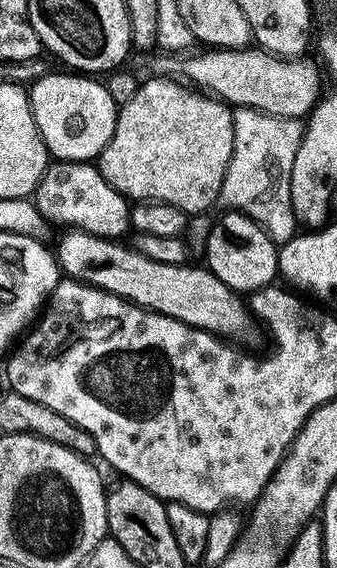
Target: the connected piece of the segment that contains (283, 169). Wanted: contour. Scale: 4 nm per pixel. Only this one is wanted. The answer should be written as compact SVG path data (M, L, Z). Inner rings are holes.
M234 110L234 155L224 180L220 199L227 211L246 214L265 228L272 227L274 242L292 241L300 230L296 212L292 208L292 167L300 152L304 126L296 119L282 119L263 111Z

